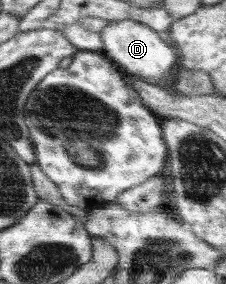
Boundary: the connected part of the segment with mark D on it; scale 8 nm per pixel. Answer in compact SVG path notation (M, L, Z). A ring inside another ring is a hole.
M131 19L108 21L108 23L100 33L104 55L117 65L124 67L127 73L134 74L147 82L163 85L173 81L172 71L179 61L179 56L178 52L168 45L163 34Z

